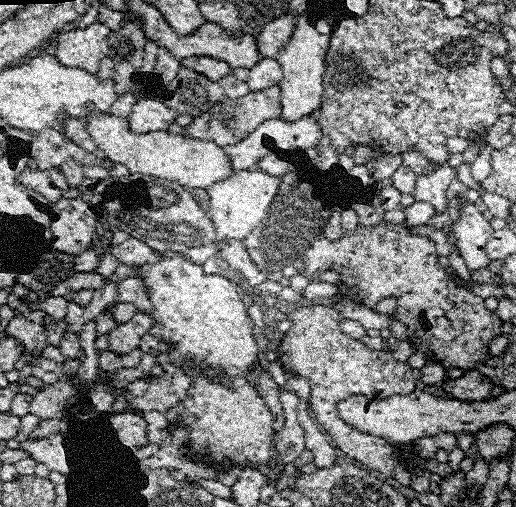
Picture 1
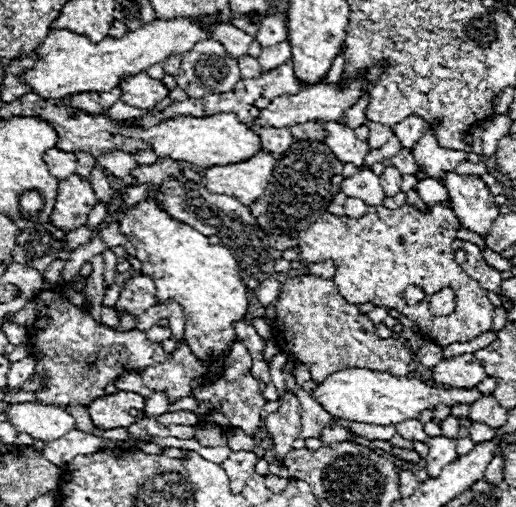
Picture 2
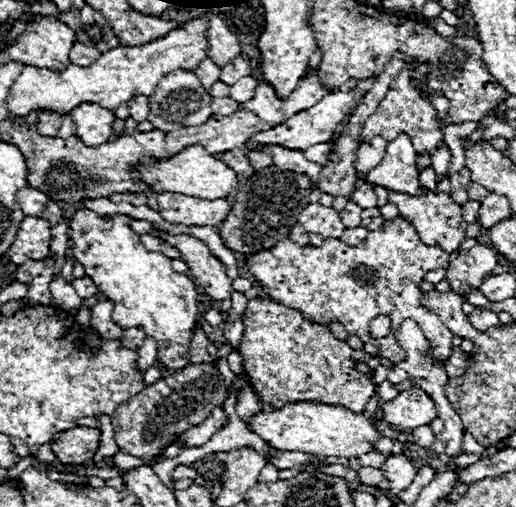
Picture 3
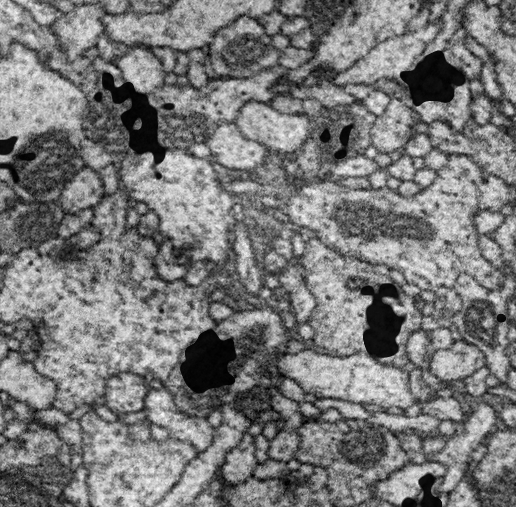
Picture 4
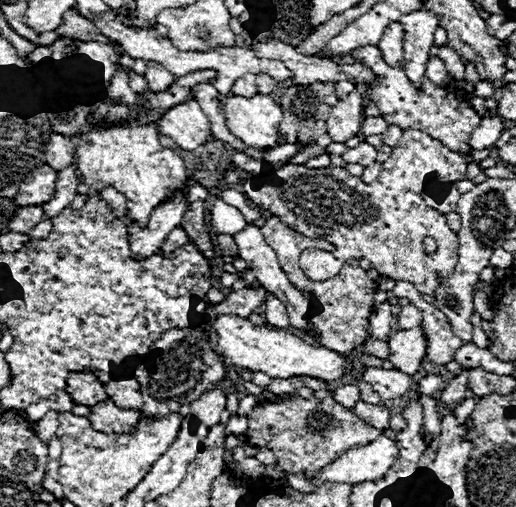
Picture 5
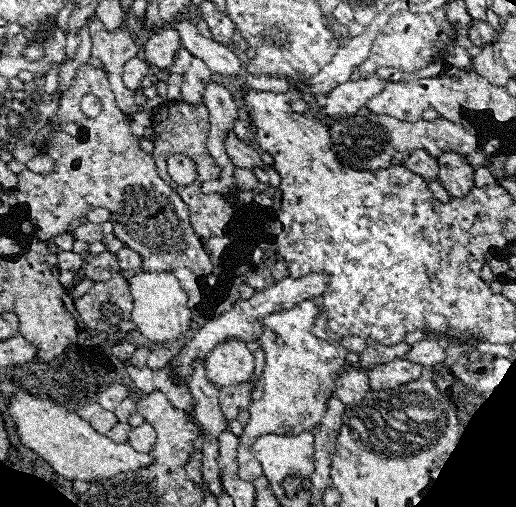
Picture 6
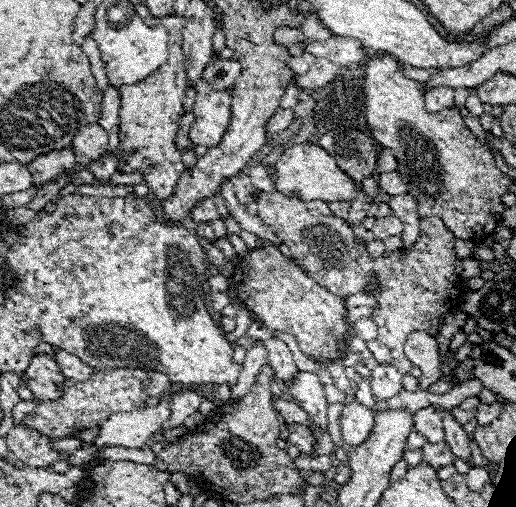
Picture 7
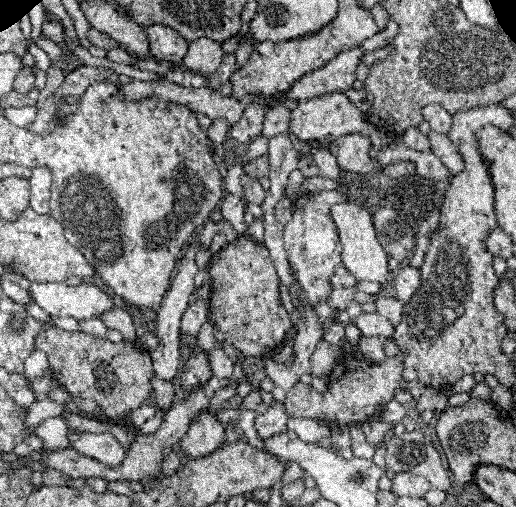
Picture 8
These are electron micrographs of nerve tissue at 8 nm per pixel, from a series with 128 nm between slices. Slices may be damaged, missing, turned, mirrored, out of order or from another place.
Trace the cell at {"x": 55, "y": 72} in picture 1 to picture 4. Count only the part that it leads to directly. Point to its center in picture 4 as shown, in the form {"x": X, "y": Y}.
{"x": 206, "y": 7}

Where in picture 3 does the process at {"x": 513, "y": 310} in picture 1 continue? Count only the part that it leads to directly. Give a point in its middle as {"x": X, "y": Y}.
{"x": 481, "y": 320}

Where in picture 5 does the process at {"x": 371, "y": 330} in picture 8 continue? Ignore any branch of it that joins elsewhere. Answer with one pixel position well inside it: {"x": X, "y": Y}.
{"x": 365, "y": 154}

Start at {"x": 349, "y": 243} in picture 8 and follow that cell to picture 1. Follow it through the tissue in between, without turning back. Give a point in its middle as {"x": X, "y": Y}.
{"x": 197, "y": 163}

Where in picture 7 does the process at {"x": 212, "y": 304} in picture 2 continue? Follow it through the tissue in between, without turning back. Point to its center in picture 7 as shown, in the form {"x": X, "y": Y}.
{"x": 150, "y": 113}

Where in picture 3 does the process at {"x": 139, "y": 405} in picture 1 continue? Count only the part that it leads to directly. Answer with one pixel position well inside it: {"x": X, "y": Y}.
{"x": 144, "y": 428}

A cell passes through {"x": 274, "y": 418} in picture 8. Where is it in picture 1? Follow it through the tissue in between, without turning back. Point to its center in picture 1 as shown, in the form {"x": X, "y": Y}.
{"x": 432, "y": 374}

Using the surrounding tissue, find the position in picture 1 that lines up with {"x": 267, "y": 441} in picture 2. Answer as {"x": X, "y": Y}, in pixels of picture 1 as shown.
{"x": 269, "y": 462}

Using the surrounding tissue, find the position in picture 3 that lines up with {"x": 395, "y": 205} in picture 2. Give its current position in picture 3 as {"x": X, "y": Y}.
{"x": 360, "y": 239}

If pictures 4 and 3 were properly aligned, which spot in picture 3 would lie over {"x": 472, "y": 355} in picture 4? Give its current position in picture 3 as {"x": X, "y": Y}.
{"x": 415, "y": 404}

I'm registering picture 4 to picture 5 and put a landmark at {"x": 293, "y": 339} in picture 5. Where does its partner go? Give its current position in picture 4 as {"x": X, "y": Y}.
{"x": 323, "y": 354}

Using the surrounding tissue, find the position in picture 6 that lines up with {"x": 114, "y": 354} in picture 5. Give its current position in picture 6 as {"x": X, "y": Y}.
{"x": 404, "y": 189}

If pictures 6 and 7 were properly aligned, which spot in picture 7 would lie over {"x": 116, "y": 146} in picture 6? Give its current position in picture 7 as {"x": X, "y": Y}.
{"x": 384, "y": 313}

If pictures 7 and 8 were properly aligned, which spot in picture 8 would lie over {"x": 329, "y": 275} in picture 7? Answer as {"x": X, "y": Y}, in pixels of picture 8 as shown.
{"x": 296, "y": 317}

